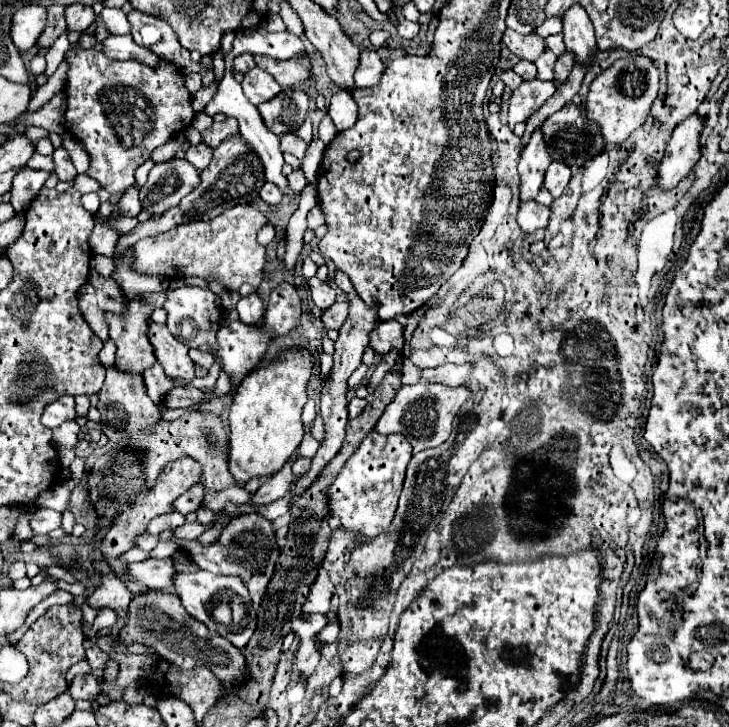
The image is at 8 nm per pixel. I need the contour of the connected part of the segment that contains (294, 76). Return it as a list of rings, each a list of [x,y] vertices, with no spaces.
[[[254,56],[254,62],[262,70],[266,70],[270,76],[274,76],[274,80],[284,88],[300,86],[310,76],[310,68],[312,68],[308,56],[292,58],[288,62],[280,62],[268,56]]]

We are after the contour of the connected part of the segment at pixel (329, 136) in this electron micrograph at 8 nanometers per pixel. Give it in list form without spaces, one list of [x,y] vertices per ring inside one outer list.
[[[324,116],[324,118],[322,118],[322,122],[320,122],[320,126],[318,126],[320,140],[322,140],[324,144],[330,144],[330,142],[334,140],[336,132],[338,132],[338,130],[336,130],[336,126],[334,126],[332,118],[330,118],[330,116]]]

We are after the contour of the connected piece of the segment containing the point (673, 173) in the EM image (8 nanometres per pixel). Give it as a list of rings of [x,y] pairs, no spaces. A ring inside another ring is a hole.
[[[692,114],[674,128],[672,138],[664,150],[664,158],[660,164],[656,164],[656,188],[672,190],[694,168],[700,158],[698,136],[704,126],[702,122],[704,118]]]

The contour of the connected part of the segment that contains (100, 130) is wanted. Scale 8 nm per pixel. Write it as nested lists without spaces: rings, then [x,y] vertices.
[[[96,44],[92,50],[72,46],[66,54],[66,60],[70,64],[68,82],[66,82],[68,108],[66,108],[66,114],[64,114],[66,132],[76,136],[84,144],[84,148],[90,156],[90,168],[86,170],[86,174],[90,178],[98,180],[98,184],[106,192],[110,192],[110,204],[114,206],[110,216],[120,218],[118,200],[134,184],[134,170],[142,162],[150,160],[152,150],[162,146],[174,134],[180,134],[182,130],[186,130],[194,120],[192,94],[184,86],[186,76],[176,64],[172,64],[168,60],[160,60],[158,66],[150,68],[148,64],[134,62],[134,60],[118,62],[118,60],[104,58],[104,54],[100,50],[100,44]]]

